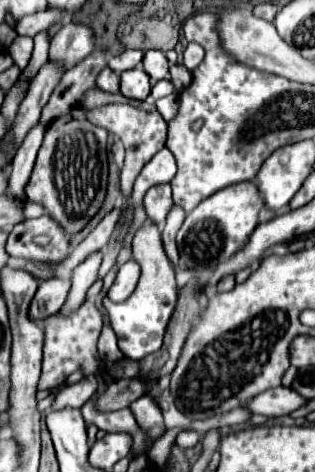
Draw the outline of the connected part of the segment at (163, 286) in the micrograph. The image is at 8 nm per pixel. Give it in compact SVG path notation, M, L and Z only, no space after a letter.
M146 223L142 229L136 231L132 241L132 259L140 265L140 281L134 293L122 303L110 303L104 299L104 307L110 315L112 329L118 337L118 347L124 357L132 361L140 361L142 357L156 353L162 347L162 337L166 333L168 321L176 309L178 301L178 287L174 279L174 269L164 253L160 231L156 225Z

